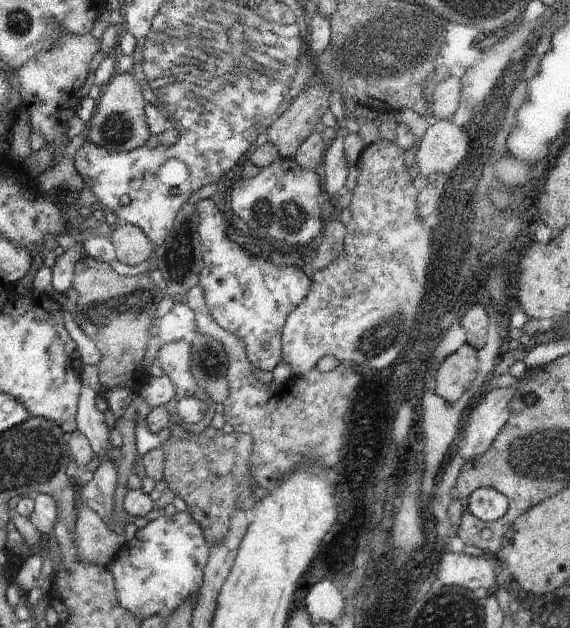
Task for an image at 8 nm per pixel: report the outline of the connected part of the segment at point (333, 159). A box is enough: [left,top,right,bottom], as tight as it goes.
[320,128,350,197]

